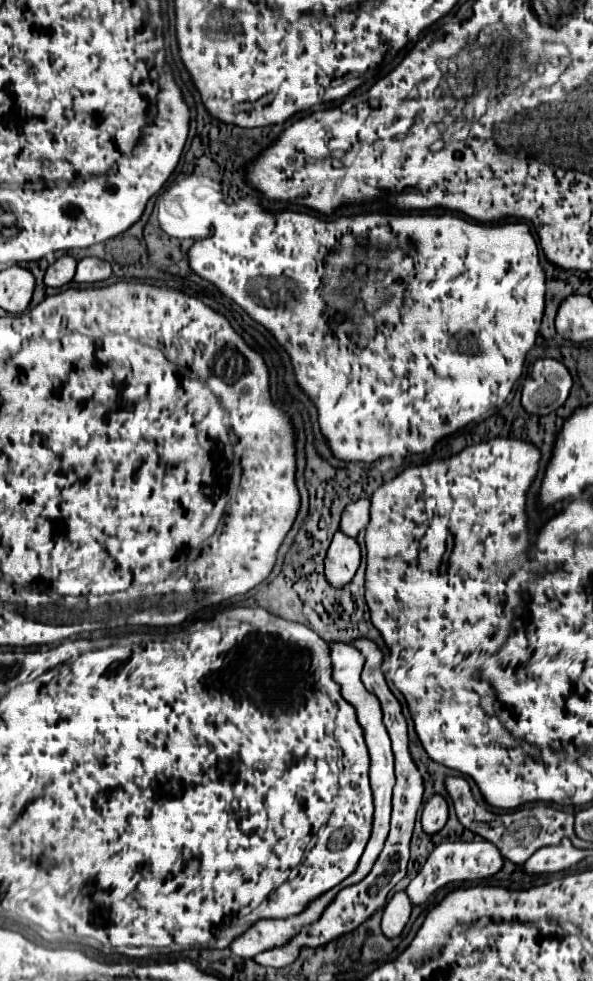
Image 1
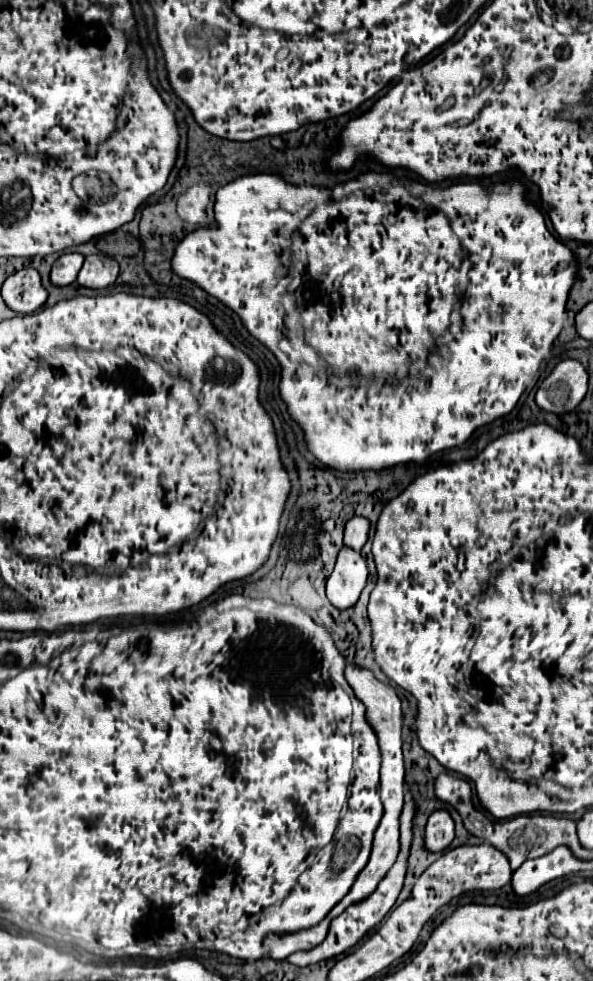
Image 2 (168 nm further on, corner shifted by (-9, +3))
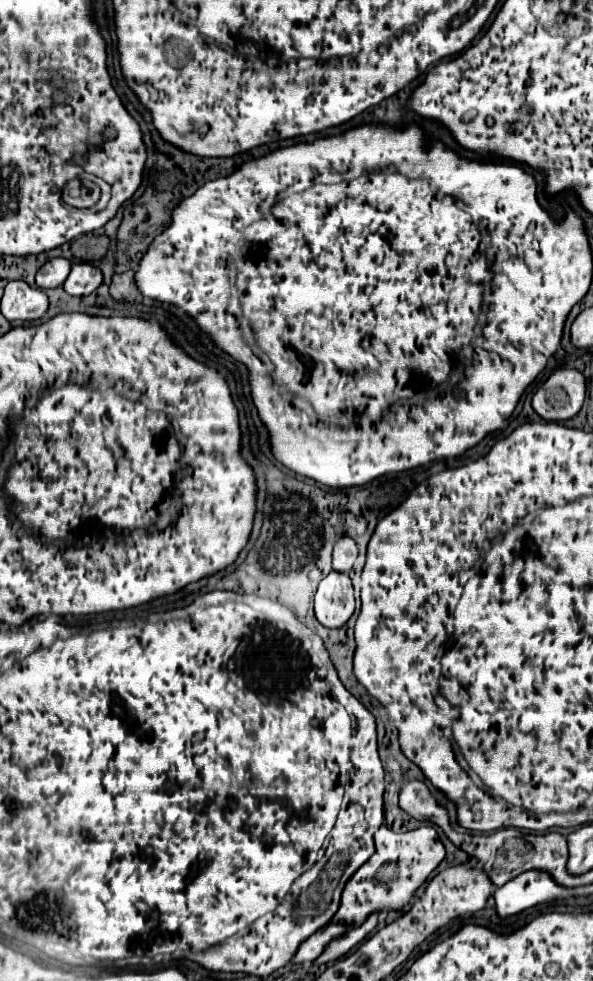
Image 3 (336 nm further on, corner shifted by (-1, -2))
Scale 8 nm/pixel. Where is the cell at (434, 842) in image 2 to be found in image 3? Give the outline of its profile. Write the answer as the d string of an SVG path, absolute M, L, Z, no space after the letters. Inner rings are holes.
M384 822L374 834L374 842L376 842L374 856L368 862L364 862L356 870L356 874L348 880L338 912L324 928L316 930L308 940L300 944L300 948L290 960L292 964L314 962L320 956L320 950L324 950L324 946L328 944L328 940L342 936L348 928L362 924L370 912L374 910L382 912L386 908L400 910L406 904L410 904L416 888L444 860L444 844L440 842L438 832L432 826L422 826L410 832L392 832Z

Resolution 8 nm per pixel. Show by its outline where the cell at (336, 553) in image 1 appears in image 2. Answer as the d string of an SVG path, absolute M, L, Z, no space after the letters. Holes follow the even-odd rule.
M342 547L336 567L326 581L326 597L336 609L350 609L358 601L366 585L366 577L368 569L362 555L358 551Z

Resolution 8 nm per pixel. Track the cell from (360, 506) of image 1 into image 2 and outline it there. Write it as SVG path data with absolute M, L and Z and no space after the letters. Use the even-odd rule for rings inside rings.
M352 517L344 529L344 545L360 551L364 547L364 543L368 541L368 529L370 529L368 519Z

